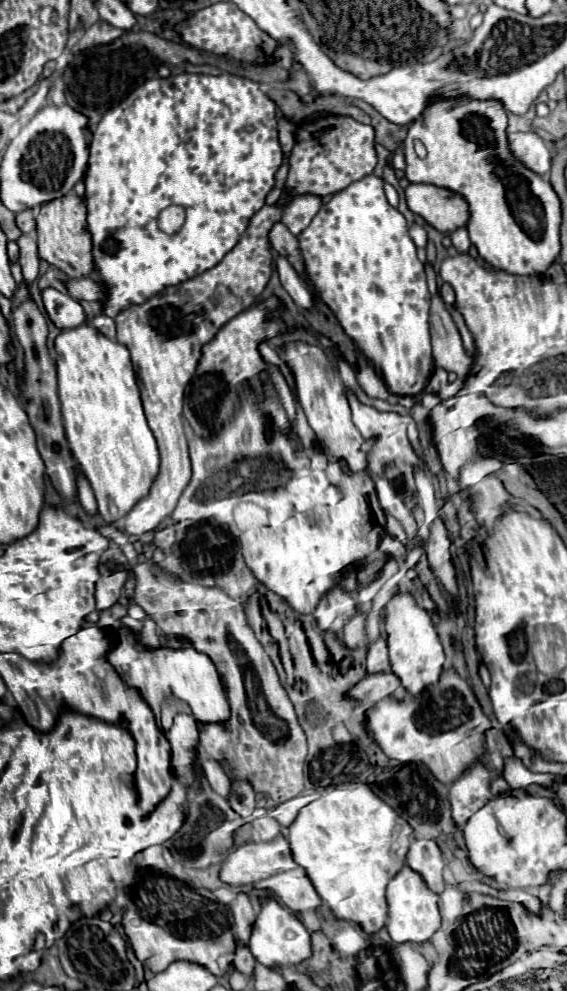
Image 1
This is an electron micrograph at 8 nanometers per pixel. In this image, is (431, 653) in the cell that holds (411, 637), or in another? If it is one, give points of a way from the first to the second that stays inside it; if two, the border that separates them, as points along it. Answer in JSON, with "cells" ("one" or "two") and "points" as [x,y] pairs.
{"cells":"one","points":[[421,643]]}

